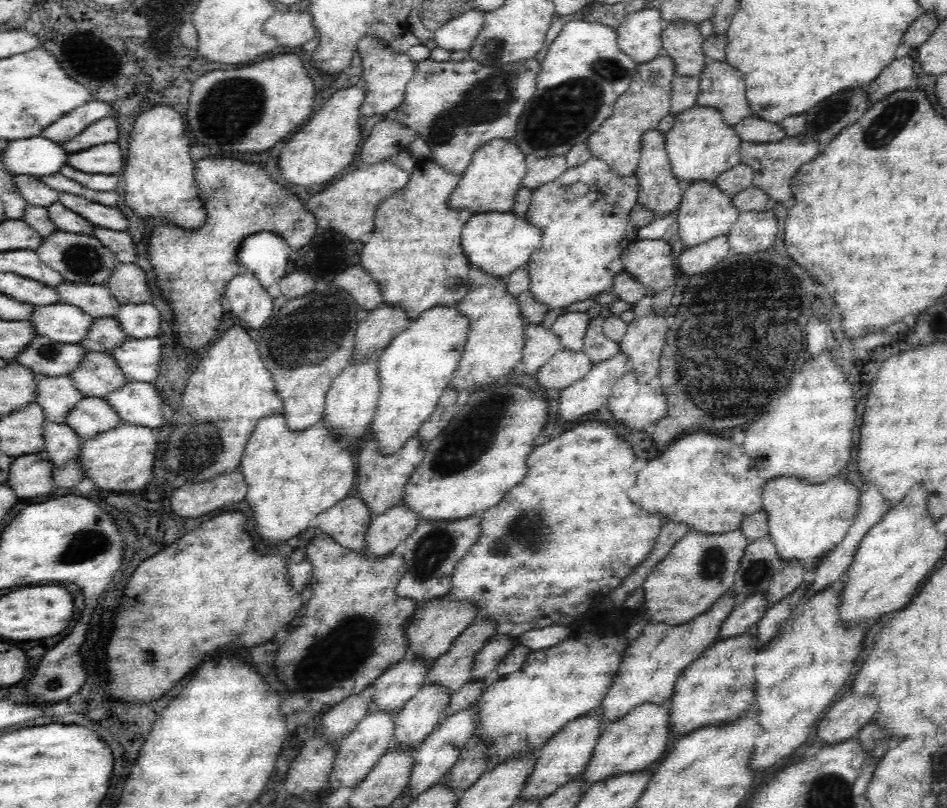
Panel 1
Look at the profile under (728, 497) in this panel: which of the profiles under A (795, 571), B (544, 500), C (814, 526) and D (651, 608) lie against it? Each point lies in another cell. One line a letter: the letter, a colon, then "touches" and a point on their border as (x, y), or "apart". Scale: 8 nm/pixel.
A: apart
B: touches (638, 506)
C: touches (761, 496)
D: touches (713, 533)

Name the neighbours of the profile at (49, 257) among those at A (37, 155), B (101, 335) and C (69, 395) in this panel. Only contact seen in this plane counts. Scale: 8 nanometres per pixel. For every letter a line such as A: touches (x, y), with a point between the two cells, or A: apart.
A: apart
B: apart
C: apart

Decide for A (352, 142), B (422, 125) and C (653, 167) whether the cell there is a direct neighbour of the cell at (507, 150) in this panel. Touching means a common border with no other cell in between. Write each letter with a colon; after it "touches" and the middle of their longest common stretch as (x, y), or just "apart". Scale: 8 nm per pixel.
A: apart
B: touches (481, 146)
C: apart

